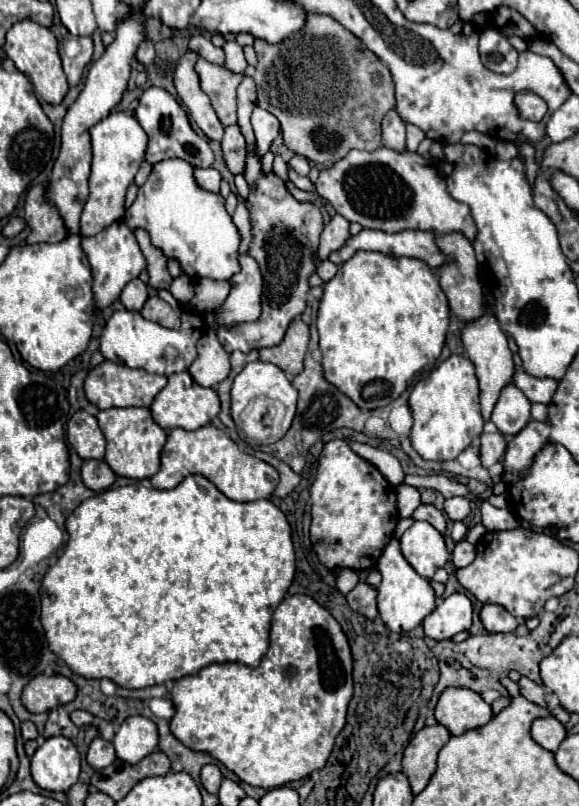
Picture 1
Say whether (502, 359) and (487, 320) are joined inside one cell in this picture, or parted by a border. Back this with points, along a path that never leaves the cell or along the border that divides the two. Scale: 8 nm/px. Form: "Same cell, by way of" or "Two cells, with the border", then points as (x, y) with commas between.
Same cell, by way of (499, 340)

